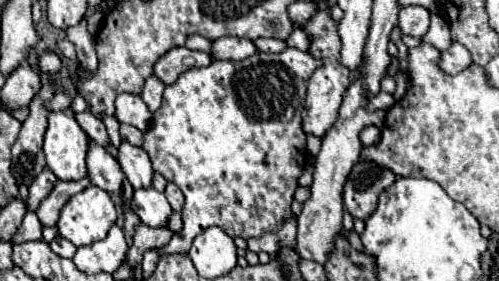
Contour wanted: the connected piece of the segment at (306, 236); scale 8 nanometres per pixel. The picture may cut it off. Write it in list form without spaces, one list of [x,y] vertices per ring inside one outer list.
[[[358,74],[352,78],[352,82],[344,94],[344,100],[340,106],[340,116],[338,116],[336,124],[322,138],[322,148],[320,148],[320,154],[316,156],[316,172],[314,172],[314,182],[310,186],[310,198],[304,202],[302,212],[298,216],[296,252],[306,260],[314,260],[318,264],[326,262],[326,254],[332,250],[334,236],[342,230],[342,214],[344,214],[342,188],[344,188],[344,182],[346,182],[352,166],[358,162],[358,156],[360,156],[362,144],[358,140],[358,134],[366,126],[377,124],[377,126],[381,125],[382,129],[384,125],[386,111],[368,112],[366,104],[368,104],[368,100],[366,100],[364,84],[362,84],[362,74]]]

